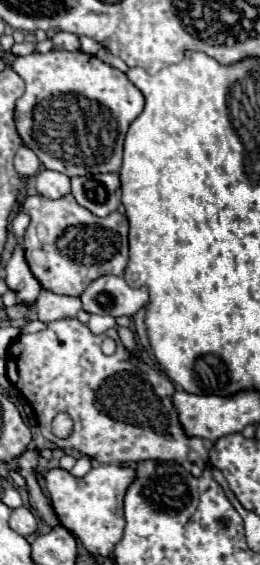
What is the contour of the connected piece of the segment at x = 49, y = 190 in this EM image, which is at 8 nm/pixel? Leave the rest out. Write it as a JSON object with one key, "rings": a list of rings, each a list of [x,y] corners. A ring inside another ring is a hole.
{"rings":[[[40,169],[40,173],[36,175],[36,189],[48,199],[60,199],[64,195],[70,195],[70,177],[58,171]]]}

